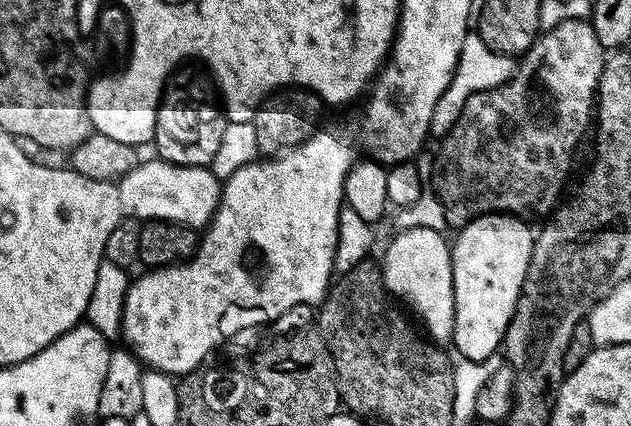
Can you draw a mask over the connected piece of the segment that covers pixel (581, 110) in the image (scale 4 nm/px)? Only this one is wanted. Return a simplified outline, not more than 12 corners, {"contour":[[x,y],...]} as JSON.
{"contour":[[589,20],[467,99],[432,191],[447,226],[545,218],[592,125]]}

